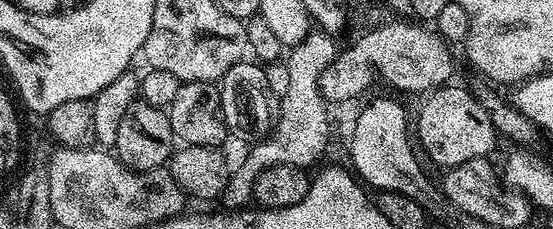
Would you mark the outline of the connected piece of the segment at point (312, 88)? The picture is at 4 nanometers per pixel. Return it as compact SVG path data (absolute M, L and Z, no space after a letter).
M313 29L309 31L308 35L304 40L301 41L300 44L298 44L296 47L291 48L287 52L286 55L286 66L288 69L288 72L290 73L290 85L286 89L286 93L282 96L279 96L278 99L278 114L276 116L276 123L272 127L272 132L270 132L266 138L261 139L259 141L253 142L251 144L252 147L248 151L248 156L245 157L244 160L241 161L240 164L235 164L234 170L229 174L228 176L228 184L226 185L226 189L224 190L224 194L222 196L222 203L225 208L228 209L244 209L249 206L253 202L252 198L252 190L254 189L254 181L257 179L257 177L263 173L266 169L270 169L274 165L290 165L291 167L303 167L305 169L311 168L311 163L316 163L319 161L320 158L324 155L324 150L328 147L328 110L330 110L329 104L326 102L324 94L320 92L320 78L322 77L322 73L328 68L328 66L333 63L333 61L336 60L337 54L338 54L338 46L336 47L337 40L333 38L333 36L327 35L325 31L321 31L319 29Z

